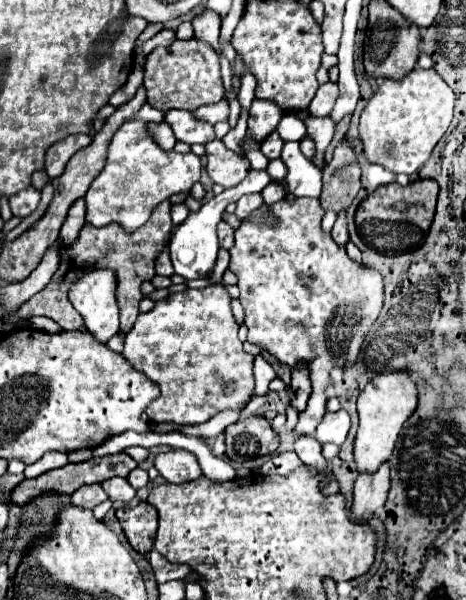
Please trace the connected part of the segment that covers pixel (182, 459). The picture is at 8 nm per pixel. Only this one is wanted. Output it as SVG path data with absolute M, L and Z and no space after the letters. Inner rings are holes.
M170 450L166 454L158 454L154 460L156 470L160 476L172 484L190 482L202 476L202 470L188 450Z

